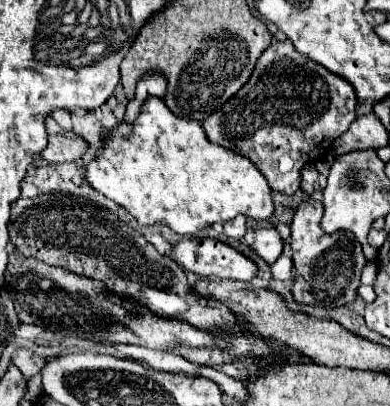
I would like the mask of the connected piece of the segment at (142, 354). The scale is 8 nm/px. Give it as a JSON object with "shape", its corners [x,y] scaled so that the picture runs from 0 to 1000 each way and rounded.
{"shape":[[[300,852],[300,867],[310,867],[326,882],[356,887],[382,897],[397,911],[413,916],[454,916],[454,921],[479,921],[479,926],[526,926],[536,916],[536,901],[500,901],[485,897],[474,882],[459,882],[449,867],[403,867],[403,862],[377,862],[362,852]]]}

